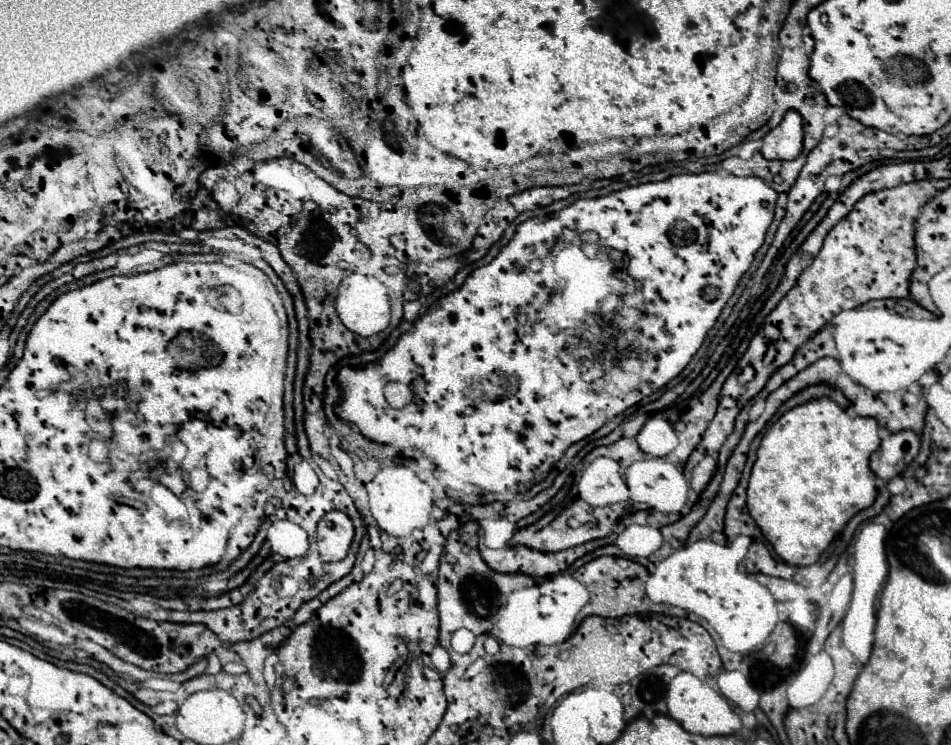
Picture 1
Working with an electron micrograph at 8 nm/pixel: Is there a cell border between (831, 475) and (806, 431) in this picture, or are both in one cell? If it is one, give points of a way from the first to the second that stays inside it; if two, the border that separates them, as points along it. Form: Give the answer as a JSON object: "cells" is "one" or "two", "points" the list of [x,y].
{"cells":"one","points":[[816,454]]}

